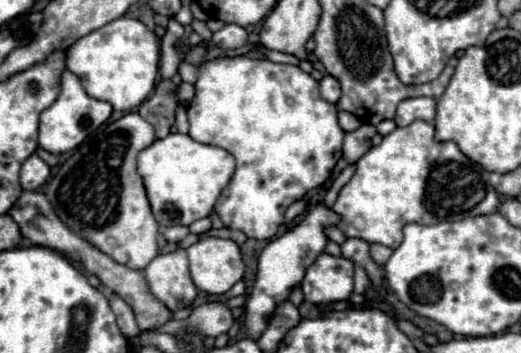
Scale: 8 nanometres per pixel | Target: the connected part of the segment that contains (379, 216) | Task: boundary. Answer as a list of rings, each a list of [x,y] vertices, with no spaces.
[[[414,121],[412,125],[408,125],[408,127],[396,127],[390,135],[386,135],[384,139],[382,139],[382,143],[378,145],[378,147],[372,147],[364,157],[360,157],[358,159],[358,163],[356,163],[356,173],[352,175],[352,179],[344,185],[344,189],[340,191],[340,195],[338,195],[338,199],[336,199],[336,203],[334,203],[334,211],[342,217],[342,221],[338,223],[338,227],[346,233],[346,237],[358,237],[358,239],[364,239],[364,241],[368,241],[368,243],[382,243],[382,245],[386,245],[386,247],[390,247],[390,249],[396,249],[398,245],[400,245],[400,241],[402,241],[402,227],[406,225],[406,223],[412,223],[412,221],[416,221],[416,223],[420,223],[420,225],[432,225],[432,223],[438,223],[438,221],[456,221],[456,219],[462,219],[462,217],[468,217],[468,215],[486,215],[486,213],[492,213],[492,211],[496,211],[496,205],[498,205],[498,193],[492,189],[492,185],[486,185],[484,181],[482,181],[482,169],[476,165],[476,163],[472,163],[460,149],[458,149],[458,145],[454,143],[454,141],[446,141],[446,143],[438,143],[436,139],[434,139],[434,125],[432,123],[426,123],[426,121]]]

